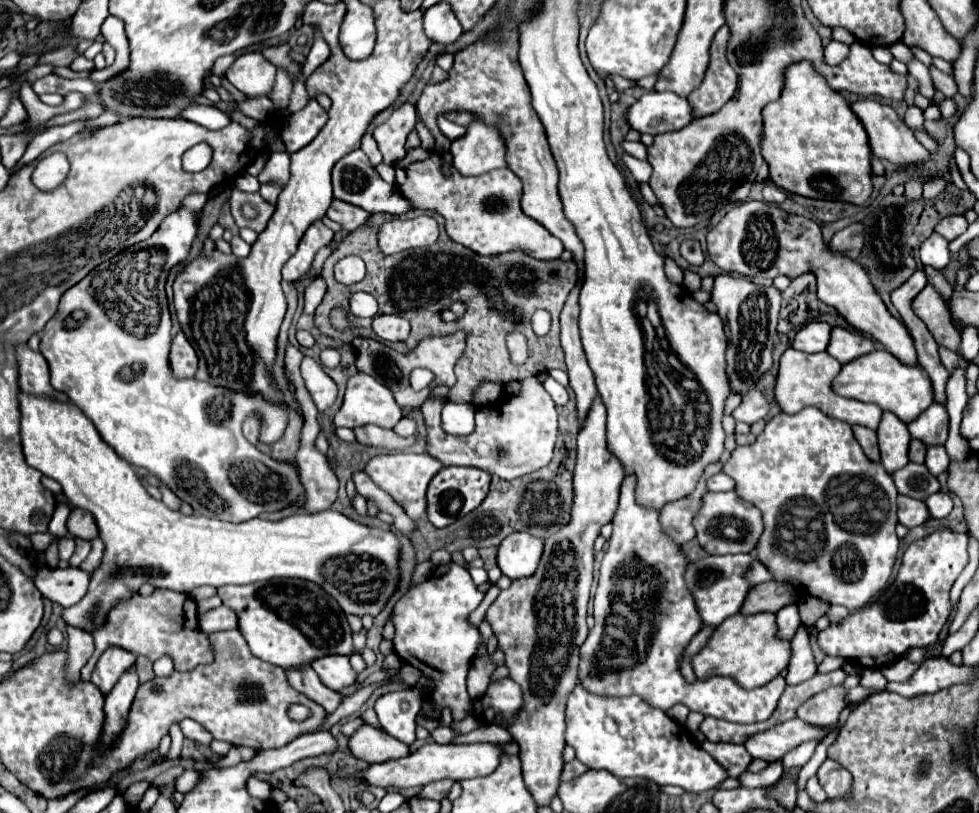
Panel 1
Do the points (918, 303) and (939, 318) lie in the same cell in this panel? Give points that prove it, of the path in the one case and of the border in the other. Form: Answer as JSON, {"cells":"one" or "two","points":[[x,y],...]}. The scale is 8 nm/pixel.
{"cells":"one","points":[[927,312]]}

